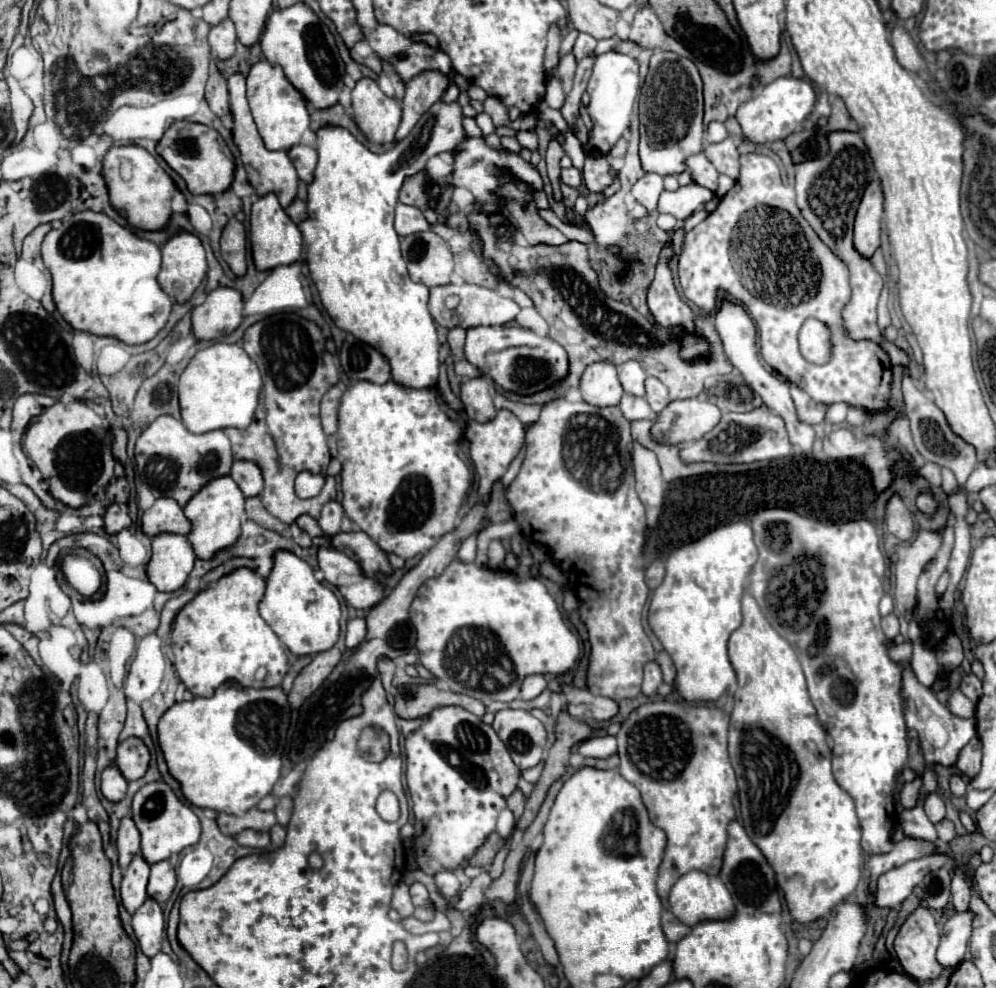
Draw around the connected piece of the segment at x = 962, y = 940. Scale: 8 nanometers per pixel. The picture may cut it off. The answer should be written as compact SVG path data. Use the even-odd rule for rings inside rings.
M956 913L944 923L944 935L940 939L940 947L936 953L938 963L944 969L956 967L966 957L968 939L972 933L972 913Z

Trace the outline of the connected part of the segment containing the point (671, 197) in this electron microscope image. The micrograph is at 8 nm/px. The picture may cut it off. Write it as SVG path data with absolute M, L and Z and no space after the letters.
M696 183L680 187L678 191L664 191L658 201L658 213L670 213L676 219L684 221L704 203L714 199L714 193Z

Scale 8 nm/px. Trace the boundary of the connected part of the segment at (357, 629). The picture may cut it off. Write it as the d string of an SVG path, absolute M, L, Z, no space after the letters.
M352 619L348 621L348 629L346 629L346 647L354 649L362 643L362 637L366 637L366 623L364 619Z

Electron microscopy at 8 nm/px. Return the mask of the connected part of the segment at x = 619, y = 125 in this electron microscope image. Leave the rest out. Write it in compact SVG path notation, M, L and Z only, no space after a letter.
M614 51L598 55L586 91L590 95L588 113L594 125L592 125L592 131L588 133L588 143L584 145L584 149L590 155L606 155L622 137L624 129L628 129L630 125L634 101L640 91L640 75L638 75L636 59L622 53L614 53Z

